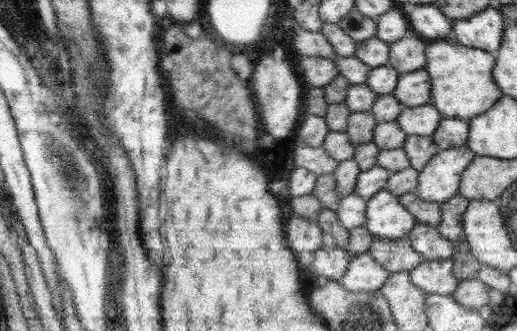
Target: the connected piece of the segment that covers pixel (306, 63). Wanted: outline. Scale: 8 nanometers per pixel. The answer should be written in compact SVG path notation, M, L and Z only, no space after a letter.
M299 55L296 58L296 70L298 70L299 77L301 77L301 82L308 88L324 87L329 84L333 78L341 75L334 61Z

